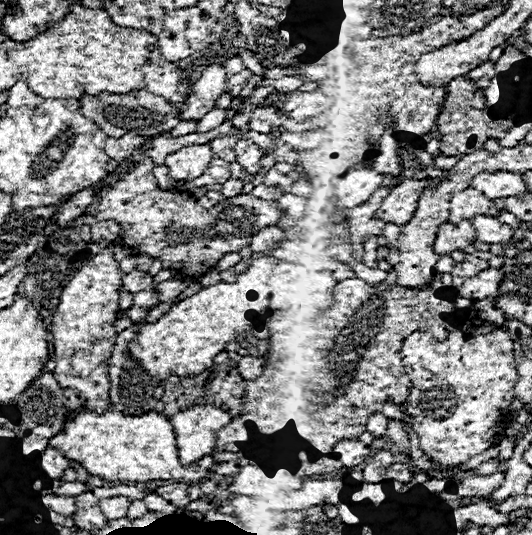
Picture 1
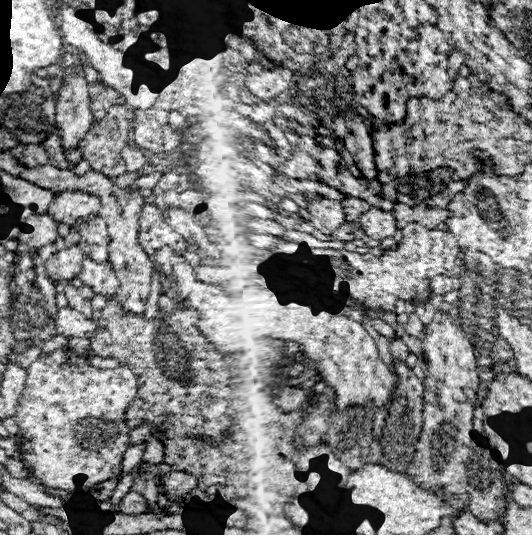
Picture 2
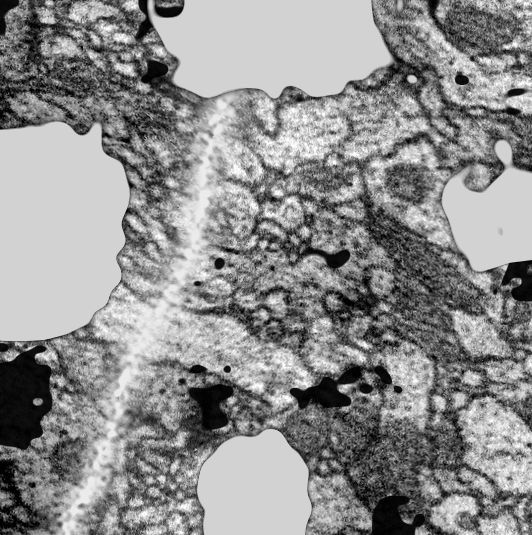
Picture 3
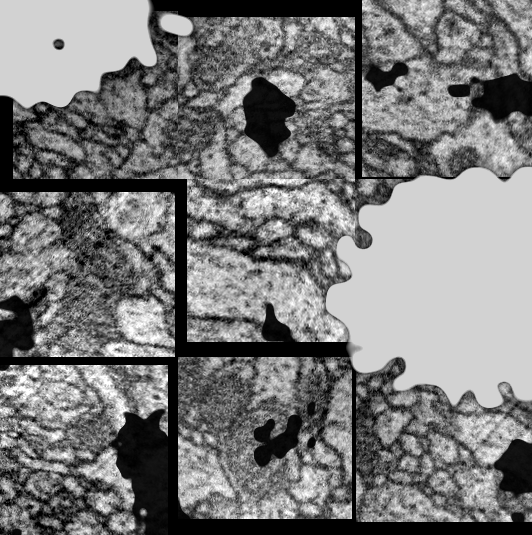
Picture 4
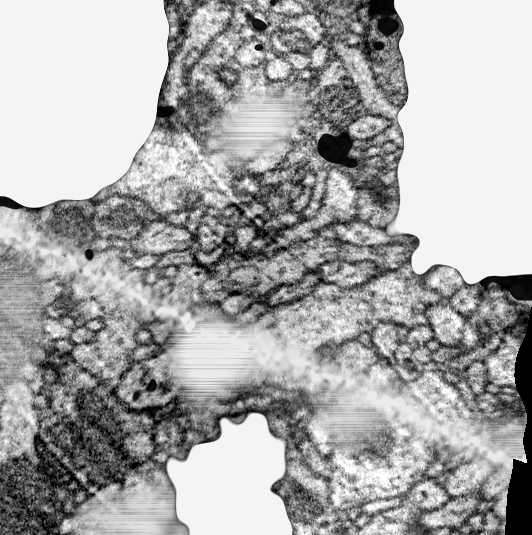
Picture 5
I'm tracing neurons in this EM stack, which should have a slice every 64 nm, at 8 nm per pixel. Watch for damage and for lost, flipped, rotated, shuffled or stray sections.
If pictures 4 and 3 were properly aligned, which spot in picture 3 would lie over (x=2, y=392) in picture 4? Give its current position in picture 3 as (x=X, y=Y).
(x=137, y=64)

